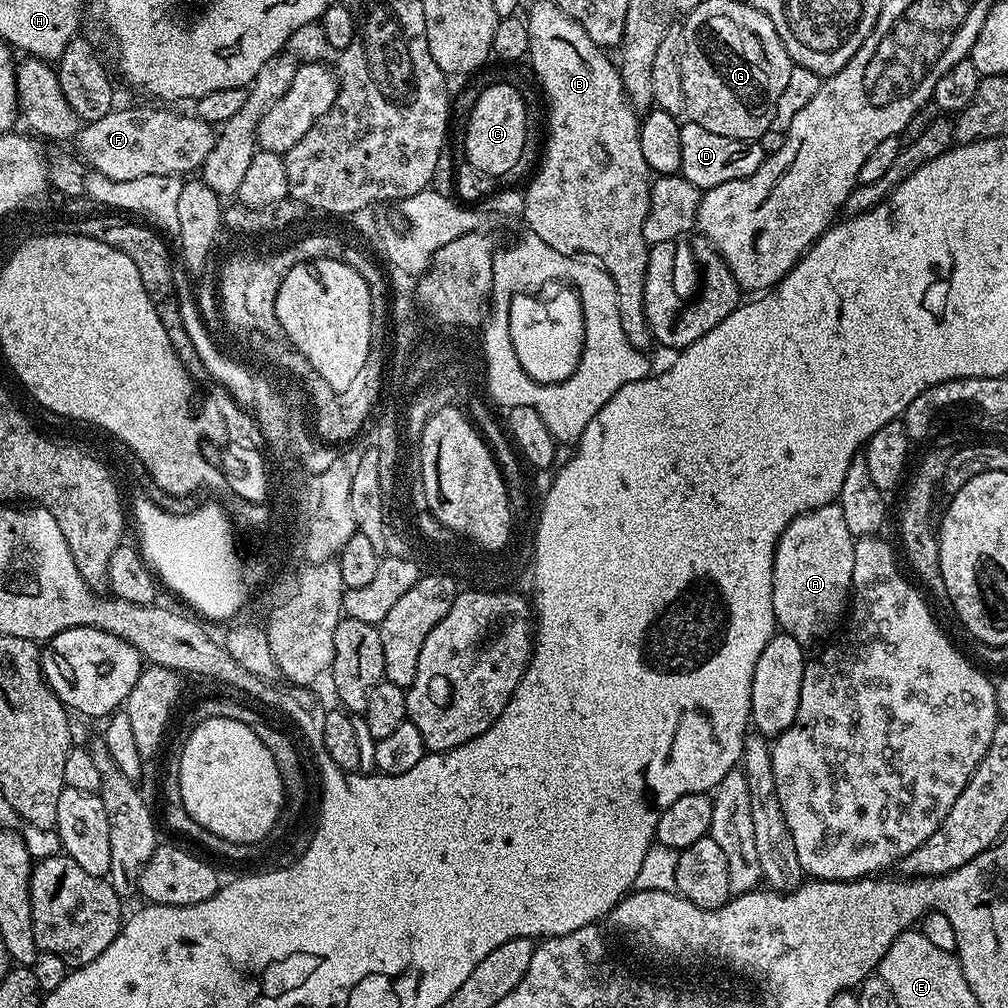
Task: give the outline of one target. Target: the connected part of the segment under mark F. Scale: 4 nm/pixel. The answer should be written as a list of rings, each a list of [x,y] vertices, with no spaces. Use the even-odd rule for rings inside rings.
[[[117,107],[111,112],[107,112],[102,118],[91,121],[87,126],[81,127],[78,137],[78,145],[80,144],[79,155],[86,161],[89,169],[97,168],[95,171],[101,176],[110,178],[117,185],[127,180],[133,180],[134,178],[146,178],[147,176],[178,176],[183,177],[184,172],[195,173],[197,170],[204,167],[206,158],[210,154],[210,150],[216,145],[217,133],[214,128],[211,128],[204,120],[195,120],[192,116],[179,116],[176,112],[167,112],[164,108],[120,108]]]

